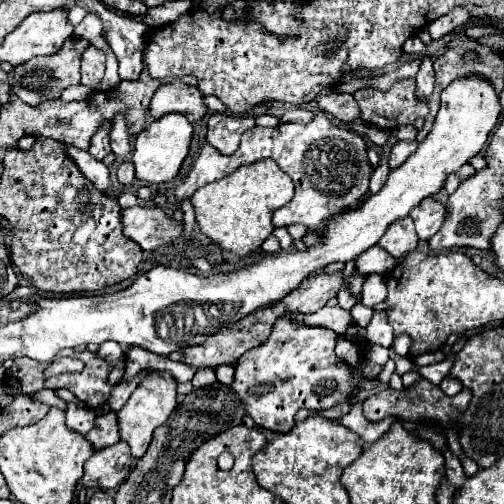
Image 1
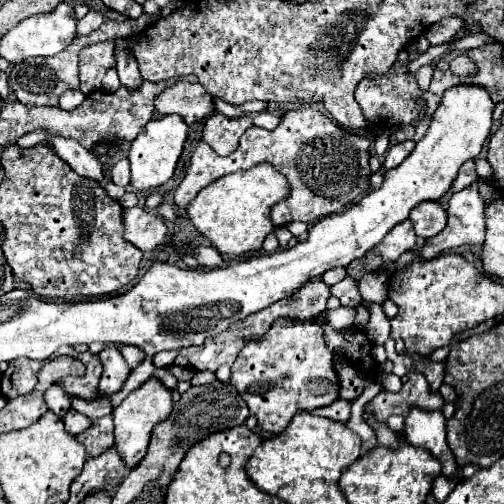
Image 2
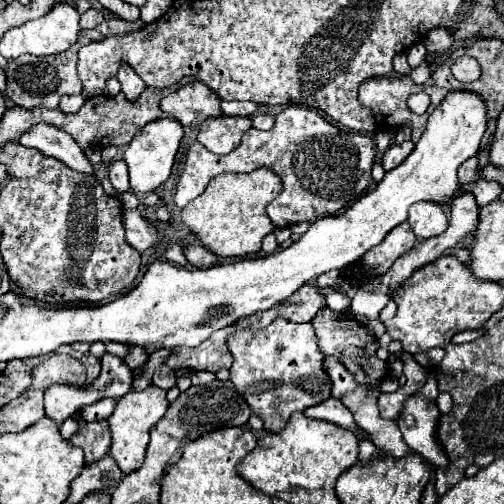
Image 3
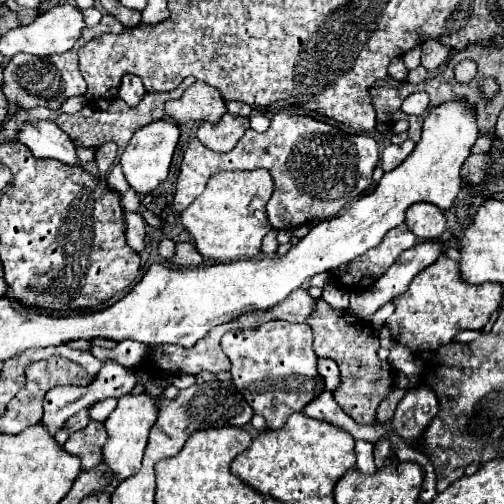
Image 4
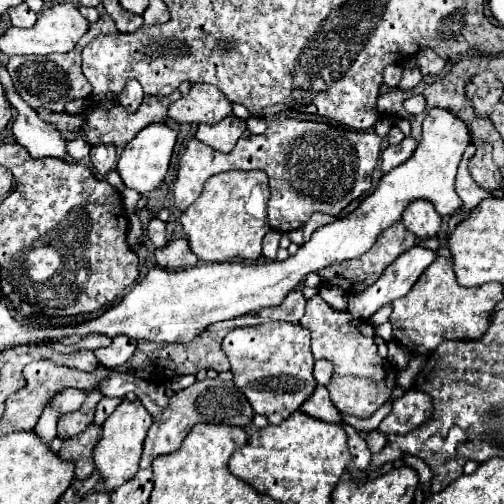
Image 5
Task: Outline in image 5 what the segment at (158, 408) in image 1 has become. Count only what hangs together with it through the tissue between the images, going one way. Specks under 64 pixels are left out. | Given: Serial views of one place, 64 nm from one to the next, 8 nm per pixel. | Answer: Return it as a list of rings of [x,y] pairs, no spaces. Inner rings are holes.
[[[122,400],[122,404],[116,408],[116,412],[112,412],[106,422],[102,424],[102,436],[92,452],[92,460],[96,470],[100,472],[100,478],[104,480],[104,486],[108,492],[116,490],[118,486],[122,486],[124,482],[128,482],[136,472],[138,472],[138,460],[142,454],[142,444],[146,438],[146,432],[150,428],[150,416],[148,412],[144,412],[144,406],[136,400],[136,402],[126,402]]]

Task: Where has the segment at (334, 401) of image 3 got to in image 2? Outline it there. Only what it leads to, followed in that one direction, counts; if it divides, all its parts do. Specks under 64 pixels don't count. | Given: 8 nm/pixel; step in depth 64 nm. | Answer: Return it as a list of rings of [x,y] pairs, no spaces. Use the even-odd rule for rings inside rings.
[[[336,400],[332,404],[328,404],[326,408],[314,408],[310,414],[314,416],[322,416],[322,418],[330,418],[330,420],[336,420],[336,422],[348,422],[350,418],[350,402],[348,400]]]

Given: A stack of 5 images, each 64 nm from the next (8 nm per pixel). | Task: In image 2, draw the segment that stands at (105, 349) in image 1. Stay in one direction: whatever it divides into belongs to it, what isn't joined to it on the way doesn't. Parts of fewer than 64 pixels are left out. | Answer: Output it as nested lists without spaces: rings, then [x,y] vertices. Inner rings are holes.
[[[108,344],[100,352],[100,362],[104,366],[104,372],[102,372],[102,378],[100,378],[100,384],[98,384],[96,394],[98,396],[110,396],[110,394],[120,392],[122,390],[122,384],[126,382],[126,378],[130,374],[130,366],[124,362],[124,358],[118,352],[116,344],[114,346]]]

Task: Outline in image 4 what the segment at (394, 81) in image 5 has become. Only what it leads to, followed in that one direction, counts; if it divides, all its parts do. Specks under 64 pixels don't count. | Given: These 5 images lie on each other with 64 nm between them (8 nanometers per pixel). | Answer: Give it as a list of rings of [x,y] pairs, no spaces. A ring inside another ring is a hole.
[[[394,58],[388,66],[388,76],[394,78],[394,80],[400,80],[400,82],[406,82],[406,76],[408,76],[408,70],[402,62],[402,58]]]

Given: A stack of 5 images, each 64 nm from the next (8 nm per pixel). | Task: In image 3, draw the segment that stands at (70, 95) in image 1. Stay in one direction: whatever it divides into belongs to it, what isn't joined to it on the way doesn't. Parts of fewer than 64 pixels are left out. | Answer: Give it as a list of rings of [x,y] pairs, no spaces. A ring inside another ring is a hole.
[[[76,94],[76,96],[64,96],[60,100],[60,110],[62,112],[78,112],[78,108],[84,104],[84,96],[82,94]]]

